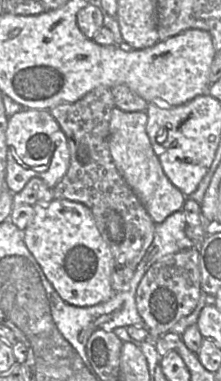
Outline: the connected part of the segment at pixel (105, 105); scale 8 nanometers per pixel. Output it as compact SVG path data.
M98 86L73 103L49 109L64 132L70 150L70 164L64 177L53 188L55 199L66 199L86 205L108 244L113 257L111 275L115 293L129 288L130 281L144 259L153 240L155 222L134 191L118 171L110 153L110 119L115 107L112 89Z

